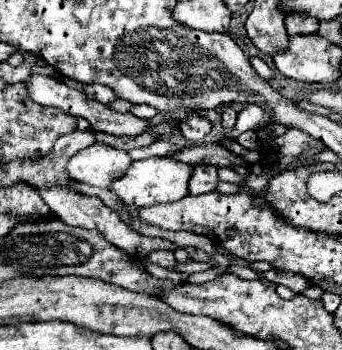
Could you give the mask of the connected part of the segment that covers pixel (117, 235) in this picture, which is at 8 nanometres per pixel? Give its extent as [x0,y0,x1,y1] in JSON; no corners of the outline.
[37,185,177,259]

